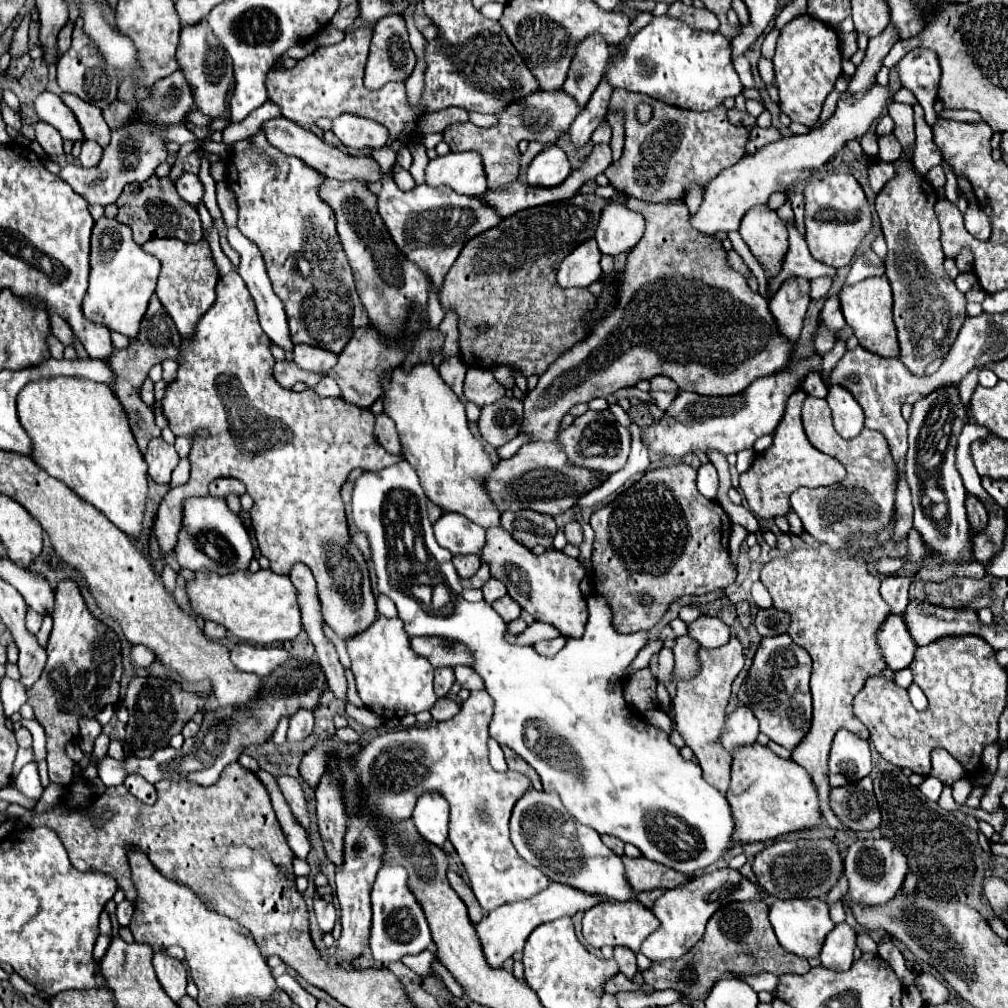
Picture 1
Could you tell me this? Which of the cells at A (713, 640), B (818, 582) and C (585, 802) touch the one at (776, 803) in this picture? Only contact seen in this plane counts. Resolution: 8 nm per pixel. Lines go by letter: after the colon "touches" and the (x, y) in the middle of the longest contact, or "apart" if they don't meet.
A: apart
B: touches (814, 786)
C: touches (732, 817)

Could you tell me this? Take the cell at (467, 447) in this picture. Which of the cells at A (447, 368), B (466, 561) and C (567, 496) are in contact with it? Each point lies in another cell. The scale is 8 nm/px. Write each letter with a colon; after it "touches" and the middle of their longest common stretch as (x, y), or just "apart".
A: touches (448, 385)
B: apart
C: touches (488, 493)

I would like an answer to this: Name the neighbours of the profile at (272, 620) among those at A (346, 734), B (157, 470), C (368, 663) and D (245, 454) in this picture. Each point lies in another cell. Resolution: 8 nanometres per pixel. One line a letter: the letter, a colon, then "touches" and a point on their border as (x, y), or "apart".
A: apart
B: apart
C: apart
D: touches (277, 572)

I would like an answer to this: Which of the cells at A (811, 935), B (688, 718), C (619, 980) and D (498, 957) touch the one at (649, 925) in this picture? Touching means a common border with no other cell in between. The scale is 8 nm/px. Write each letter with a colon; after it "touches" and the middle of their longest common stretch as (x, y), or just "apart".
A: apart
B: apart
C: apart
D: touches (593, 906)

